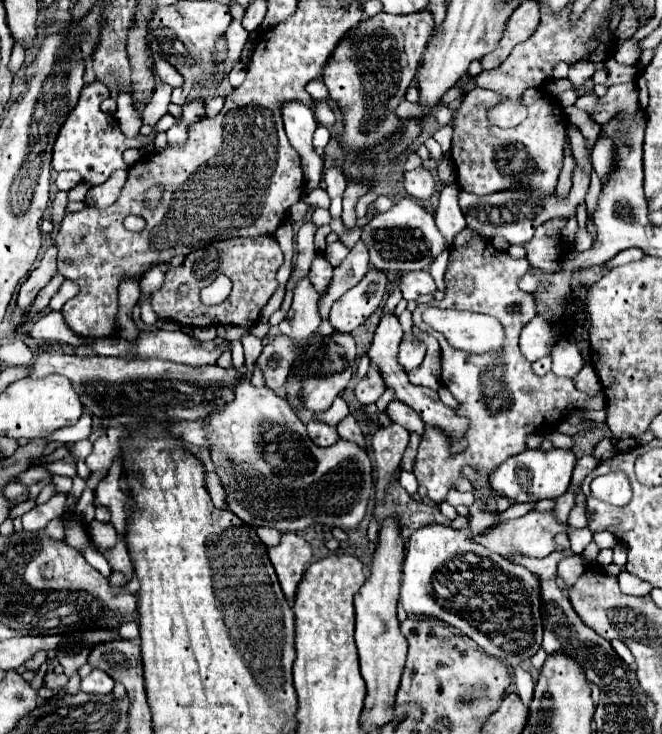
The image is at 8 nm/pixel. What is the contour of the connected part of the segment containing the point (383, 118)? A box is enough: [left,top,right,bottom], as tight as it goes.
[322,11,434,151]

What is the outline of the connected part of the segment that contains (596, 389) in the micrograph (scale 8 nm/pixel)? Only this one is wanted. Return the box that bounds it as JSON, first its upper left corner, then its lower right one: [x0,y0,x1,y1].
[574,367,602,395]

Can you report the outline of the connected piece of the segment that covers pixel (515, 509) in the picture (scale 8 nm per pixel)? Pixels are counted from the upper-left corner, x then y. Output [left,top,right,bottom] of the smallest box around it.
[498,502,535,521]

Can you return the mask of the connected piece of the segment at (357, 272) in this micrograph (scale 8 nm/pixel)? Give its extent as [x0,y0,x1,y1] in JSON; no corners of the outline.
[318,241,370,319]

